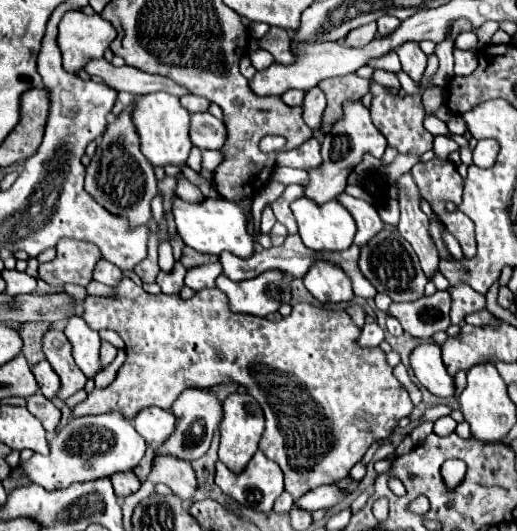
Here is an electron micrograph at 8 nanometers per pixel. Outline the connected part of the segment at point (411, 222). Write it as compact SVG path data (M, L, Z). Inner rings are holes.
M403 174L395 182L399 190L399 206L401 206L401 222L397 226L399 234L413 246L419 256L421 270L427 280L431 280L439 268L439 252L429 234L429 218L419 208L419 192L415 190L415 182L411 174Z

